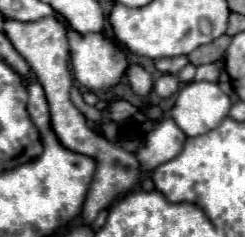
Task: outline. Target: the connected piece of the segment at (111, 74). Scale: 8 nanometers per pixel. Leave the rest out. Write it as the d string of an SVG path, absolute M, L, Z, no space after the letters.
M66 26L66 32L68 32L68 44L70 44L72 72L74 72L74 78L82 86L86 86L92 92L98 92L98 90L106 90L120 82L120 78L128 66L128 58L108 34L104 34L104 32L80 34L80 32L72 30L70 26Z

